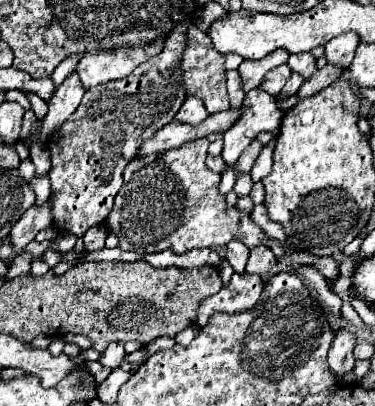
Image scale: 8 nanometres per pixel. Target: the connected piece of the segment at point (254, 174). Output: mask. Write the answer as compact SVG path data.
M270 141L262 149L262 153L258 155L258 159L256 159L256 163L254 163L252 171L250 171L250 177L252 177L254 183L256 181L262 181L270 173L270 167L272 167L272 151L274 151L274 141Z

